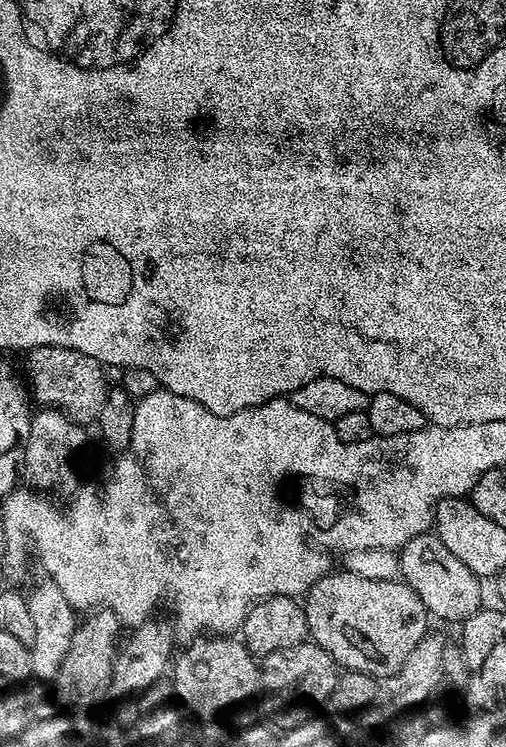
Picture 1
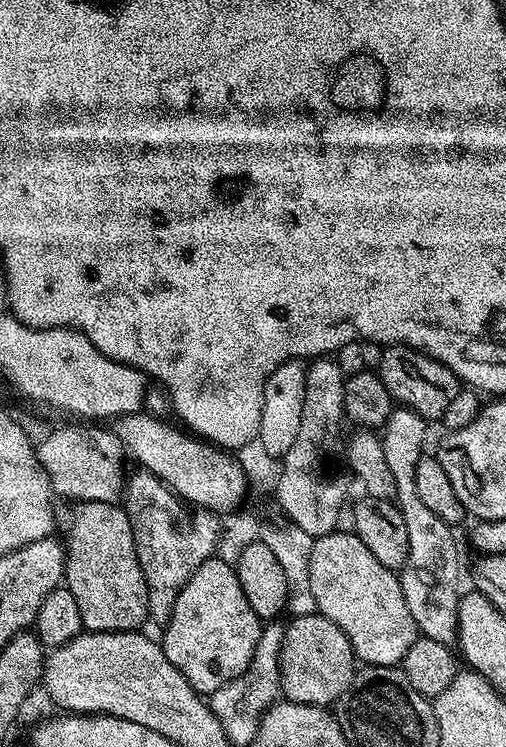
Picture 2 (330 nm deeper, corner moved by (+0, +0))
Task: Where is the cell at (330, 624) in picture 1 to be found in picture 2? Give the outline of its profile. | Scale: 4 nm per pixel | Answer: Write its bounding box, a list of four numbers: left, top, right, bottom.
[309,530,418,668]

